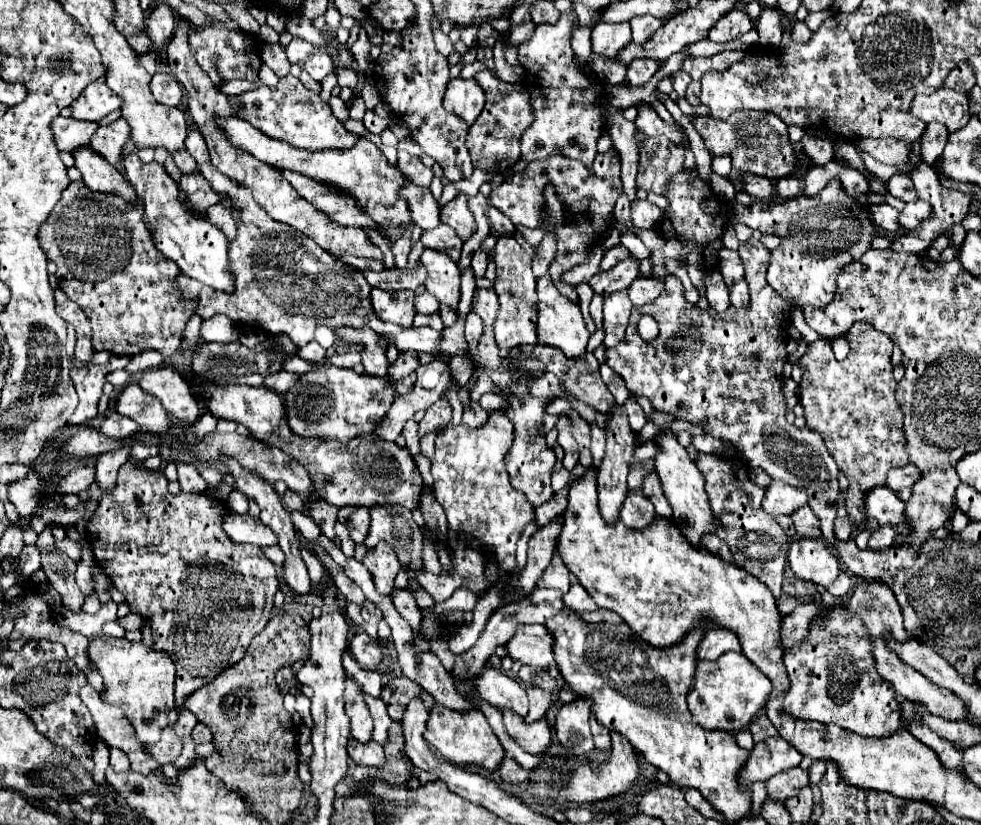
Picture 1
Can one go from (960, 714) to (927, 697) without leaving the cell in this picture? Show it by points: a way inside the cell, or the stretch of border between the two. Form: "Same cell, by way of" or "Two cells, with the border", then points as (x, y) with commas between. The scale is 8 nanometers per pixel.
Same cell, by way of (943, 701)

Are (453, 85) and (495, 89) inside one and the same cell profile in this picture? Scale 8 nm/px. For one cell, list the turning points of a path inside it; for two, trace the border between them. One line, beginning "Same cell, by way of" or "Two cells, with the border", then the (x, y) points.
Two cells, with the border (468, 127), (470, 127), (476, 121), (476, 118), (478, 118), (478, 116), (482, 113), (486, 101), (484, 89), (474, 79)

